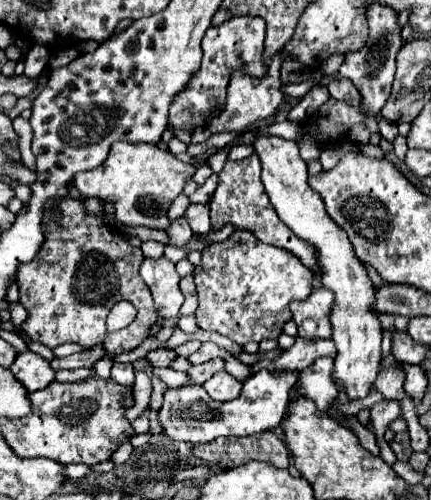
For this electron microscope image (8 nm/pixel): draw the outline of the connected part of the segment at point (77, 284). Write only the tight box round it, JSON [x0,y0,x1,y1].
[19,197,157,355]

